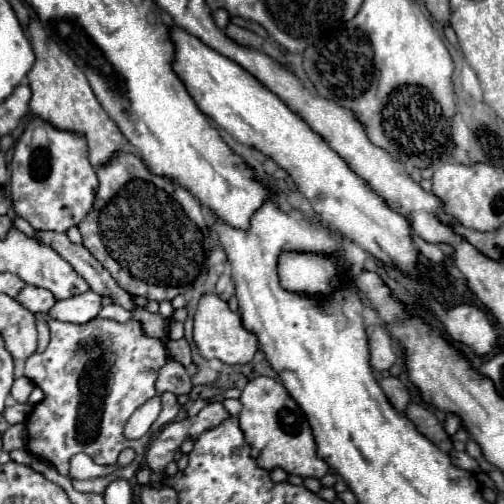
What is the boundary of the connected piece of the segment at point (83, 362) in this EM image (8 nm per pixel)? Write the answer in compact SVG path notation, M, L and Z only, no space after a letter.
M93 318L85 324L51 320L49 332L49 346L25 360L25 376L45 392L45 398L33 408L27 420L27 450L53 464L61 476L67 476L69 460L77 452L91 456L97 464L115 464L125 448L133 448L137 454L135 460L129 466L117 468L111 476L73 480L73 488L79 492L103 494L111 480L131 480L135 476L153 436L181 410L177 396L165 392L161 396L163 410L151 430L139 440L127 440L123 434L129 416L157 394L155 380L167 362L167 354L159 340L143 336L135 320L125 324L101 318Z

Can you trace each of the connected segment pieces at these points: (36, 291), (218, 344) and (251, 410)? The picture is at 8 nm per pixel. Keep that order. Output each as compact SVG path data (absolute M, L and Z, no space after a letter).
M25 286L15 300L25 306L29 312L47 312L53 304L55 298L51 296L51 292L47 292L45 288L35 288L35 286Z
M205 294L195 312L195 328L193 328L195 344L203 358L219 358L225 364L249 364L257 352L257 338L247 332L241 324L241 316L229 310L227 302L217 294Z
M267 376L253 378L243 388L239 400L243 404L239 426L245 434L247 444L251 446L251 458L257 462L257 466L265 470L283 468L287 474L297 474L301 478L323 478L329 472L329 466L321 458L317 458L311 426L303 410L289 396L281 382Z

